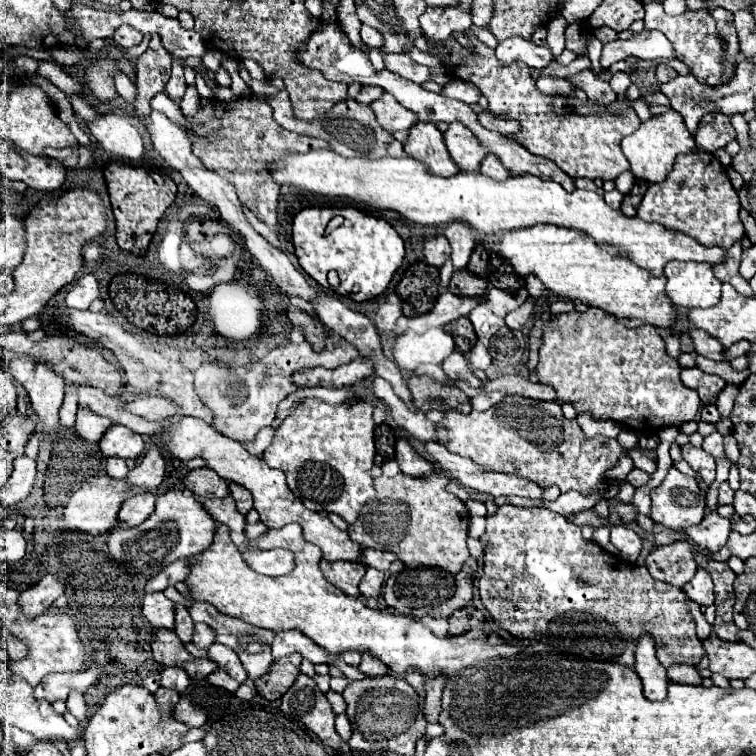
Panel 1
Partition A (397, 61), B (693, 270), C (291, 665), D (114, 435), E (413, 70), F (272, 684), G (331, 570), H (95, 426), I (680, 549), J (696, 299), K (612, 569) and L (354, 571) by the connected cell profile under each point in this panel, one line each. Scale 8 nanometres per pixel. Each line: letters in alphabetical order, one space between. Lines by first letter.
A E
B J
C F
D
G L
H
I
K

